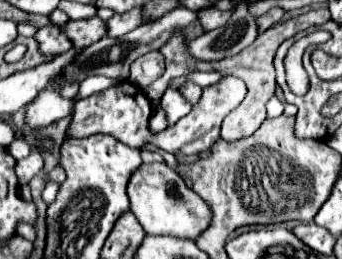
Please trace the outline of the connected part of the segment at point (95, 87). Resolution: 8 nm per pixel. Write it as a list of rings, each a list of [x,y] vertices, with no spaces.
[[[87,77],[87,79],[81,83],[79,95],[75,95],[73,101],[79,101],[79,99],[85,99],[85,97],[97,93],[97,91],[103,91],[103,89],[107,89],[107,85],[111,87],[113,83],[119,83],[119,81],[117,81],[117,79],[107,79],[107,77]]]

